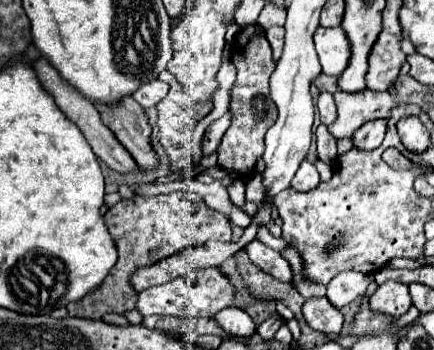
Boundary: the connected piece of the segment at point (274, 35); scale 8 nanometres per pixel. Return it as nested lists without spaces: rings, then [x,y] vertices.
[[[275,25],[275,27],[269,27],[265,31],[269,43],[271,43],[271,49],[273,49],[273,59],[277,61],[277,57],[281,57],[281,41],[283,41],[283,35],[285,35],[285,29]]]

